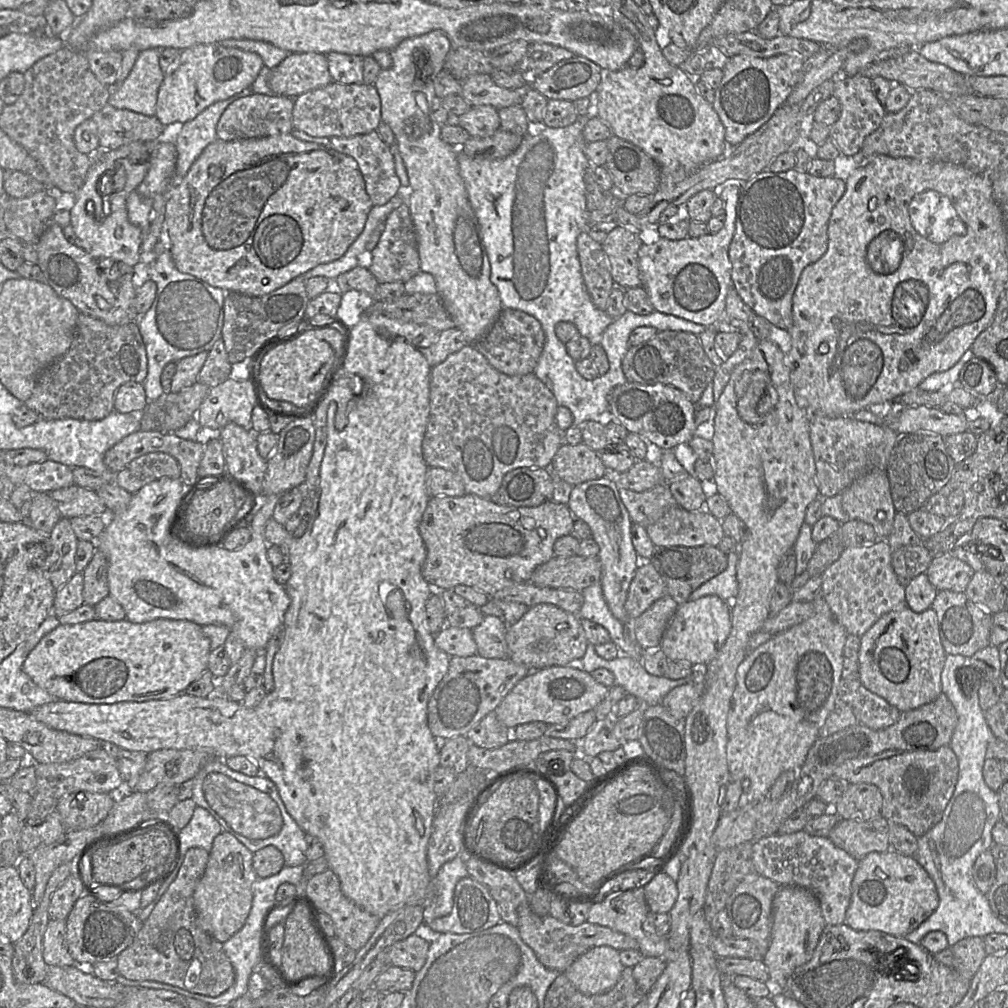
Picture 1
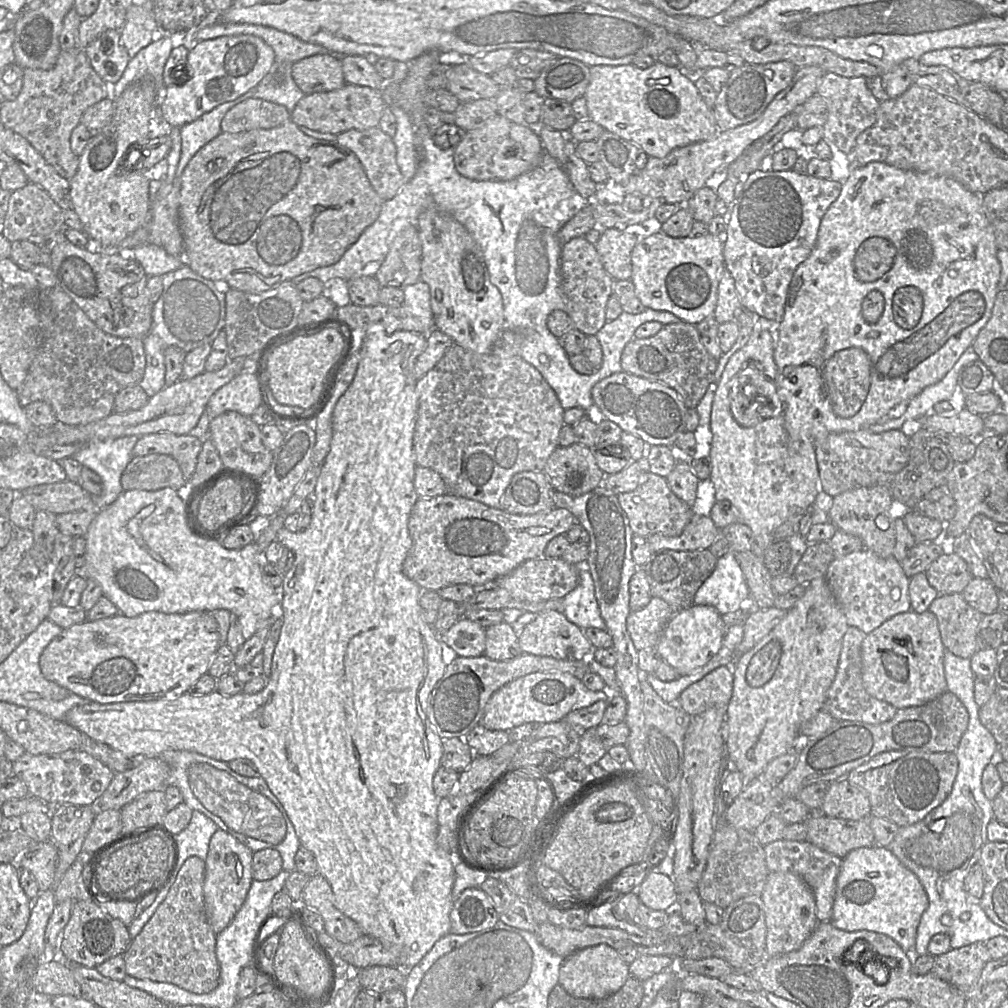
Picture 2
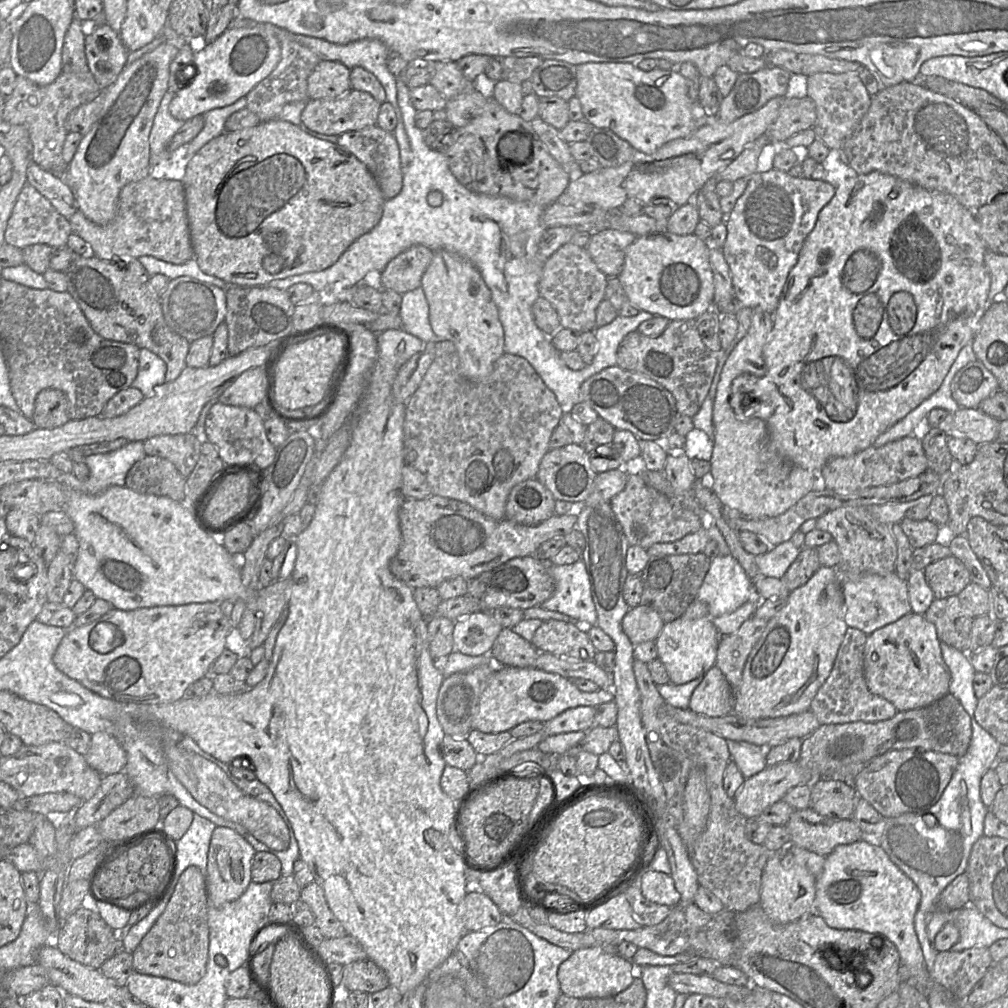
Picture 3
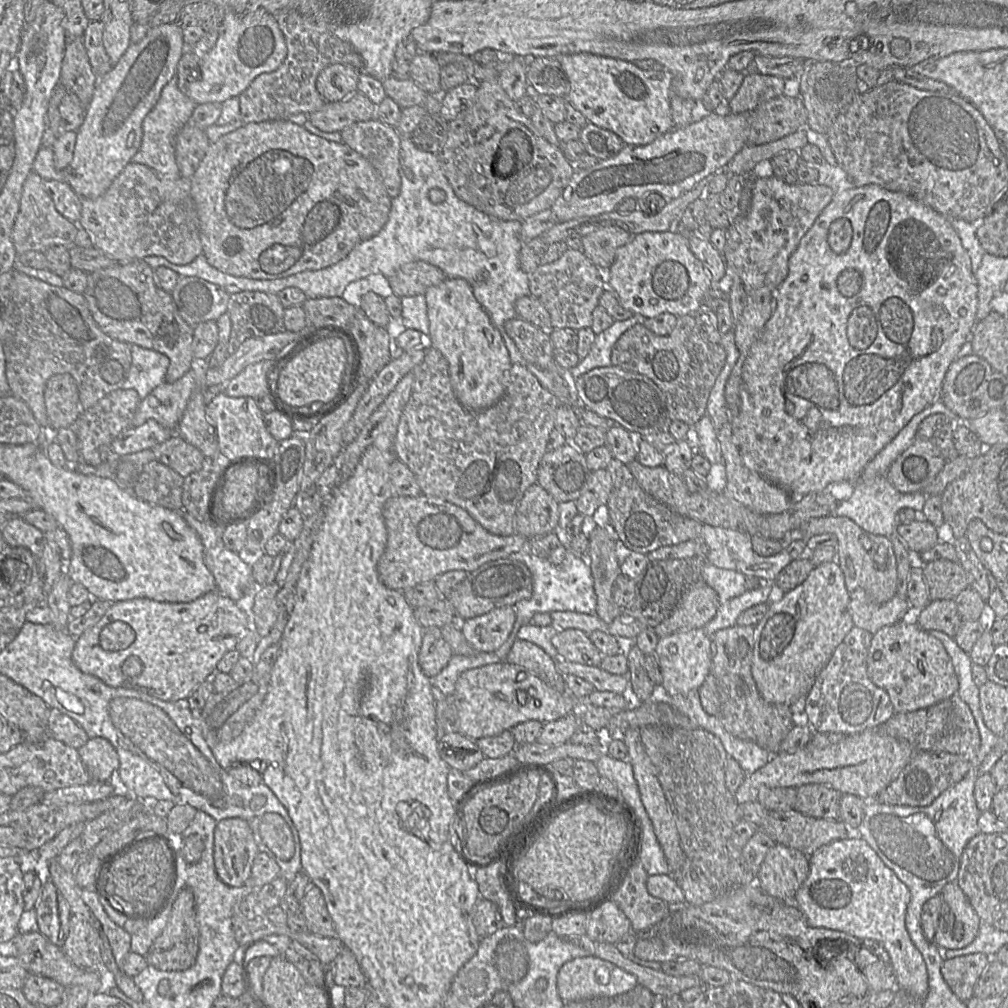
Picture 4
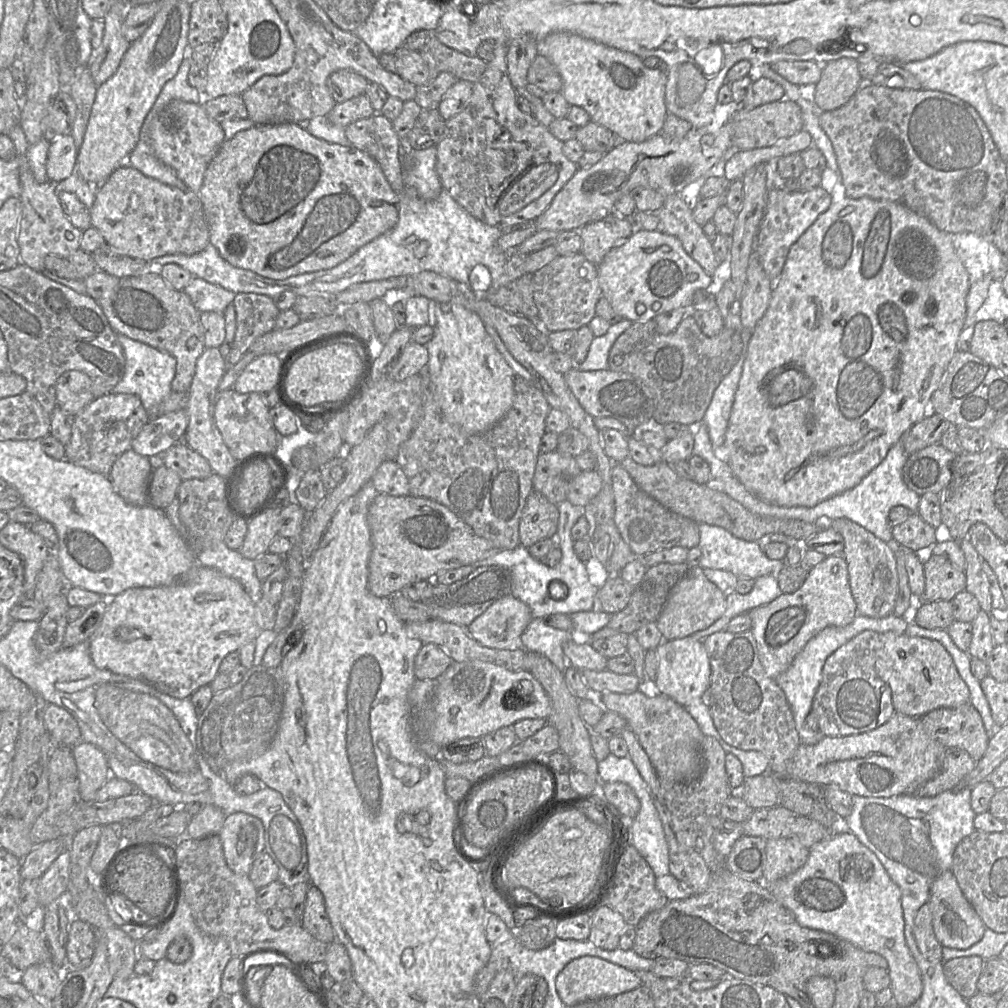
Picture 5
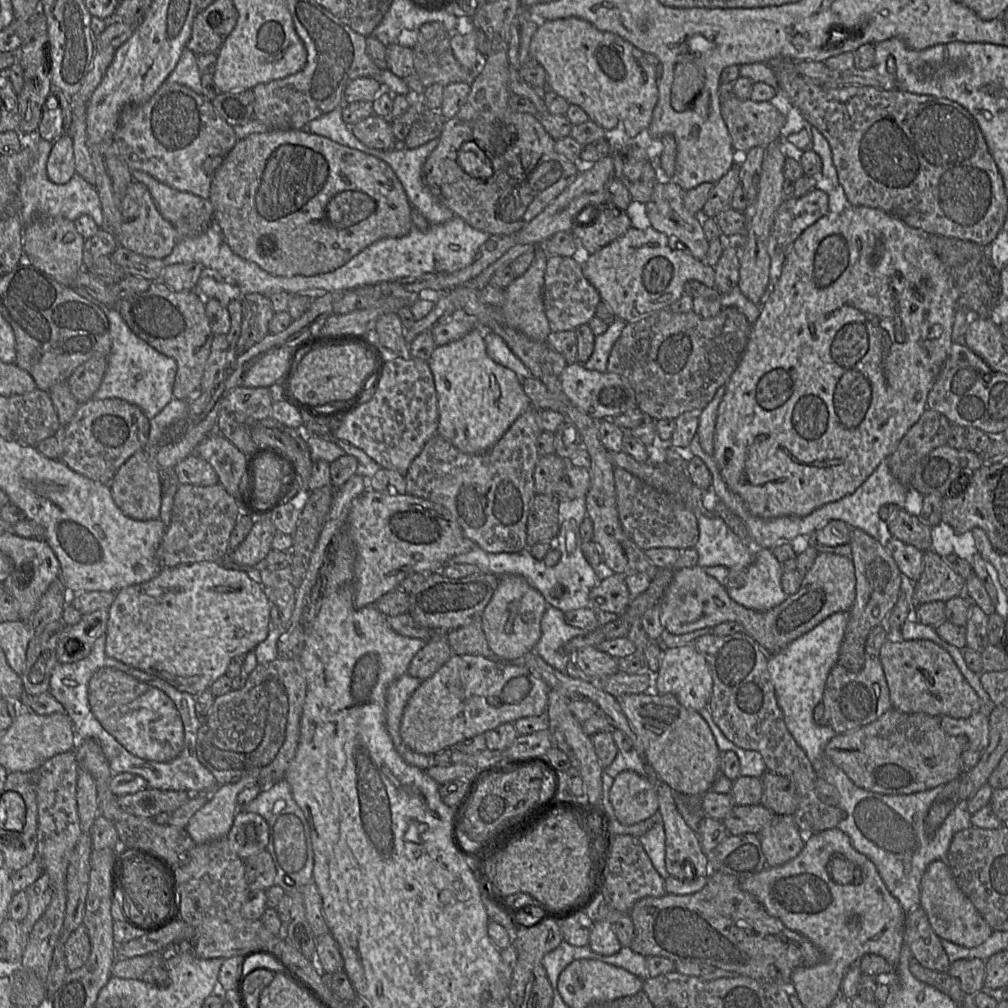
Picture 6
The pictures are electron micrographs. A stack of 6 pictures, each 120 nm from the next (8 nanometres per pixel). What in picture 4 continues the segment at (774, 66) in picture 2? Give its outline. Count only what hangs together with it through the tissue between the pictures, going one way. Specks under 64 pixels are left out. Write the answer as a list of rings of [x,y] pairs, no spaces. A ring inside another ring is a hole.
[[[745,73],[735,96],[728,101],[730,114],[750,113],[761,103],[784,95],[785,79],[759,73]]]

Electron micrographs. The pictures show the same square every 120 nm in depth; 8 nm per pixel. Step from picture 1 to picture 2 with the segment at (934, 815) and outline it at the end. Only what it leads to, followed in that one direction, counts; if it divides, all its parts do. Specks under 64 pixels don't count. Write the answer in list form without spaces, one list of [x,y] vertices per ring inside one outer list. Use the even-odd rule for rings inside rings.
[[[888,751],[852,770],[846,780],[866,792],[872,815],[905,827],[922,820],[947,798],[957,772],[955,752]]]

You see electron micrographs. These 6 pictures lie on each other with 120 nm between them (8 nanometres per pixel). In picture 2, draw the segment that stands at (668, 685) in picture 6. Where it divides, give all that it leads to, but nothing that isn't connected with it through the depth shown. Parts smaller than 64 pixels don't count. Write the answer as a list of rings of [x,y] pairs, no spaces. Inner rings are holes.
[[[694,604],[672,616],[663,629],[656,649],[663,661],[680,676],[688,675],[708,664],[720,651],[726,631],[726,618],[714,607]]]

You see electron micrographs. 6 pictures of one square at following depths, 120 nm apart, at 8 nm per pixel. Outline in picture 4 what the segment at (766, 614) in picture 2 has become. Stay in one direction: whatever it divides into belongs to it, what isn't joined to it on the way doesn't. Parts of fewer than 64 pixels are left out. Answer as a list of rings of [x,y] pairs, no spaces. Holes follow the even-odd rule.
[[[733,626],[712,637],[713,658],[711,674],[714,676],[720,699],[718,719],[732,736],[756,743],[772,755],[779,753],[780,745],[794,727],[791,707],[766,702],[760,695],[751,666],[754,653],[753,626]]]

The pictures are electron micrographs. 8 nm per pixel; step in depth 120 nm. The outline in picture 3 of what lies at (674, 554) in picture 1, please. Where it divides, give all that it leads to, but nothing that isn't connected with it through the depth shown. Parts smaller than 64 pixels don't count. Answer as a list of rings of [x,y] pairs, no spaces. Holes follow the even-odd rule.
[[[703,552],[650,557],[640,573],[643,587],[640,605],[647,605],[656,610],[665,624],[680,618],[697,598],[698,591],[709,571],[711,560]]]

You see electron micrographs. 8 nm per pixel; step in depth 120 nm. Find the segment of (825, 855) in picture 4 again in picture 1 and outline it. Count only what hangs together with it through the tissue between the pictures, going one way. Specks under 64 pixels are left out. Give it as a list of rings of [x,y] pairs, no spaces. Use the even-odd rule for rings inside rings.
[[[891,849],[872,852],[858,862],[845,923],[857,931],[877,930],[905,937],[918,928],[938,905],[939,895],[935,882],[914,857]]]

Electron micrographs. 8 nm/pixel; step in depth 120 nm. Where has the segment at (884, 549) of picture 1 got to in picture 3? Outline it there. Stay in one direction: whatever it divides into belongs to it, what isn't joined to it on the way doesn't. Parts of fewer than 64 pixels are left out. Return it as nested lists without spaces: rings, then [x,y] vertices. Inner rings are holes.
[[[896,572],[886,576],[874,574],[841,576],[841,586],[845,598],[845,622],[870,635],[876,630],[891,624],[911,612],[907,581]]]

